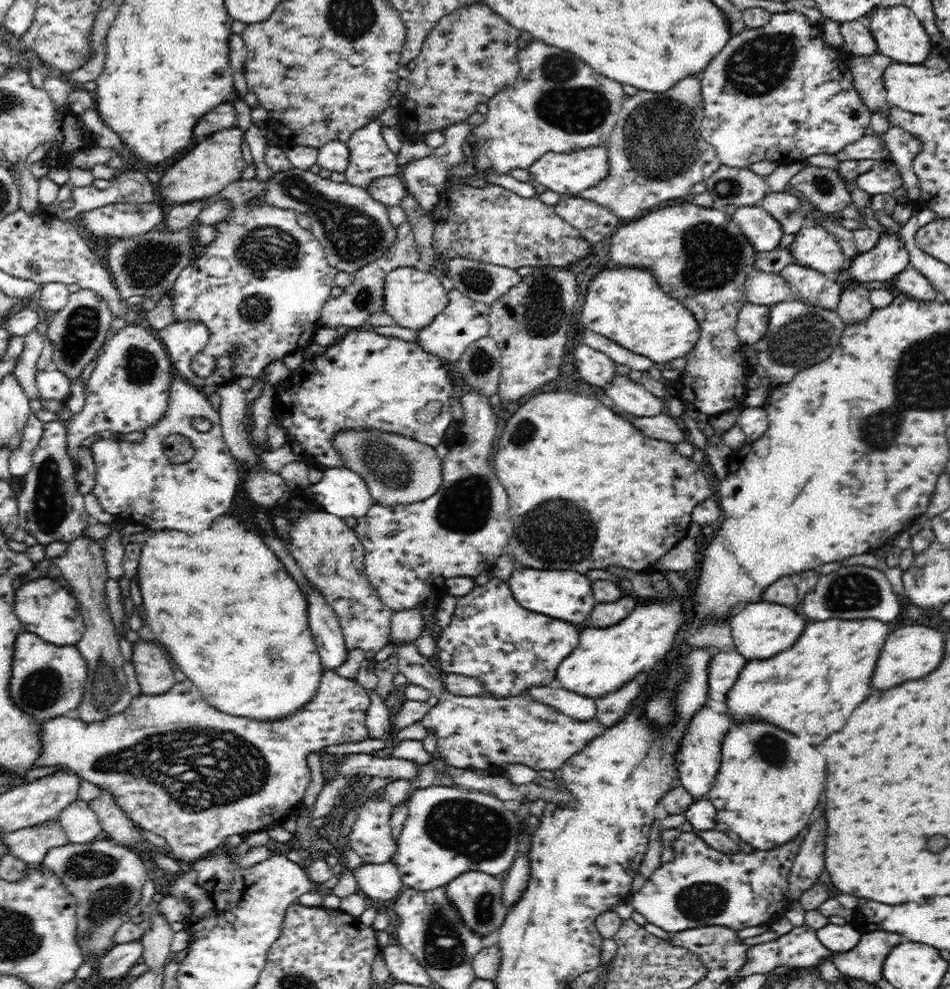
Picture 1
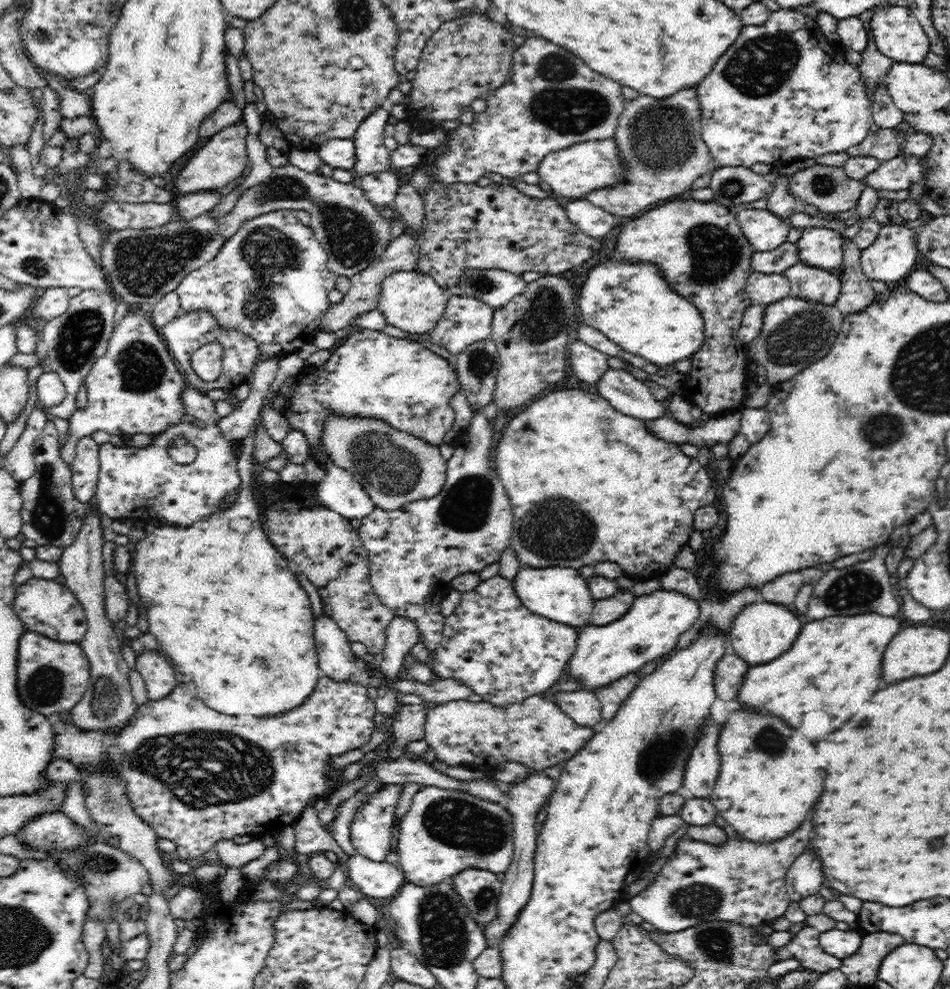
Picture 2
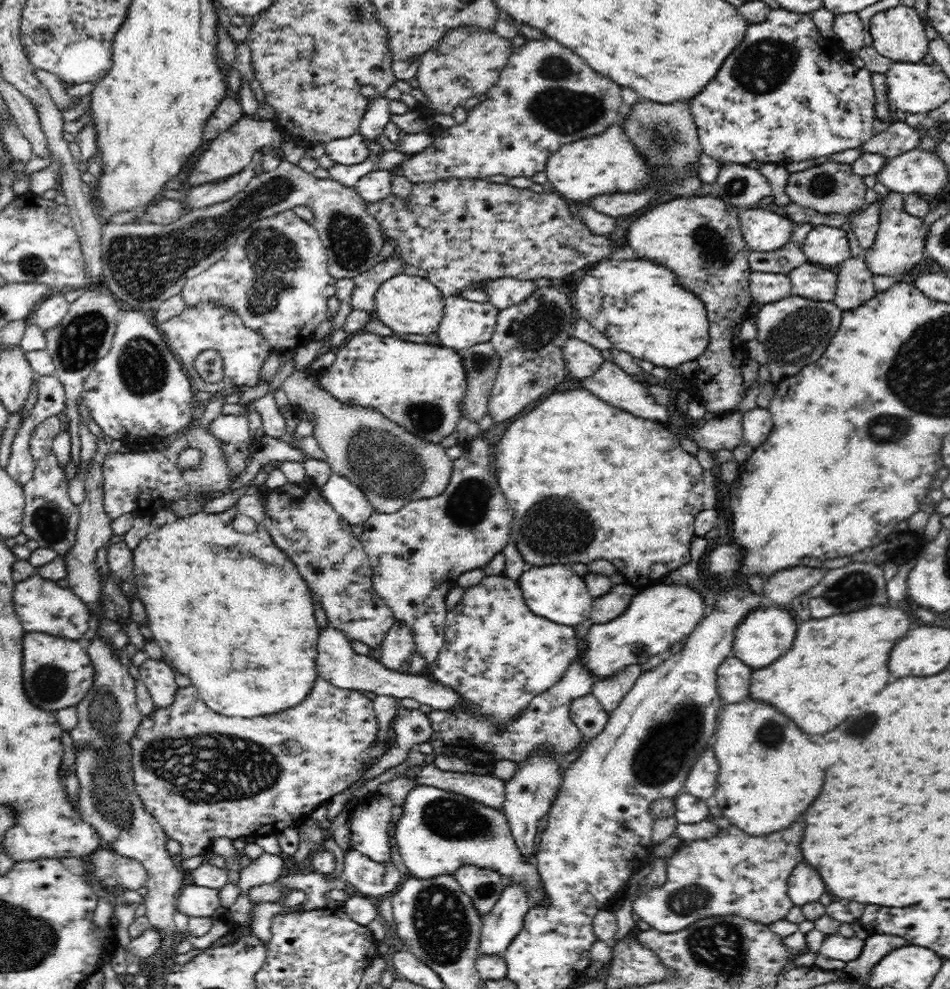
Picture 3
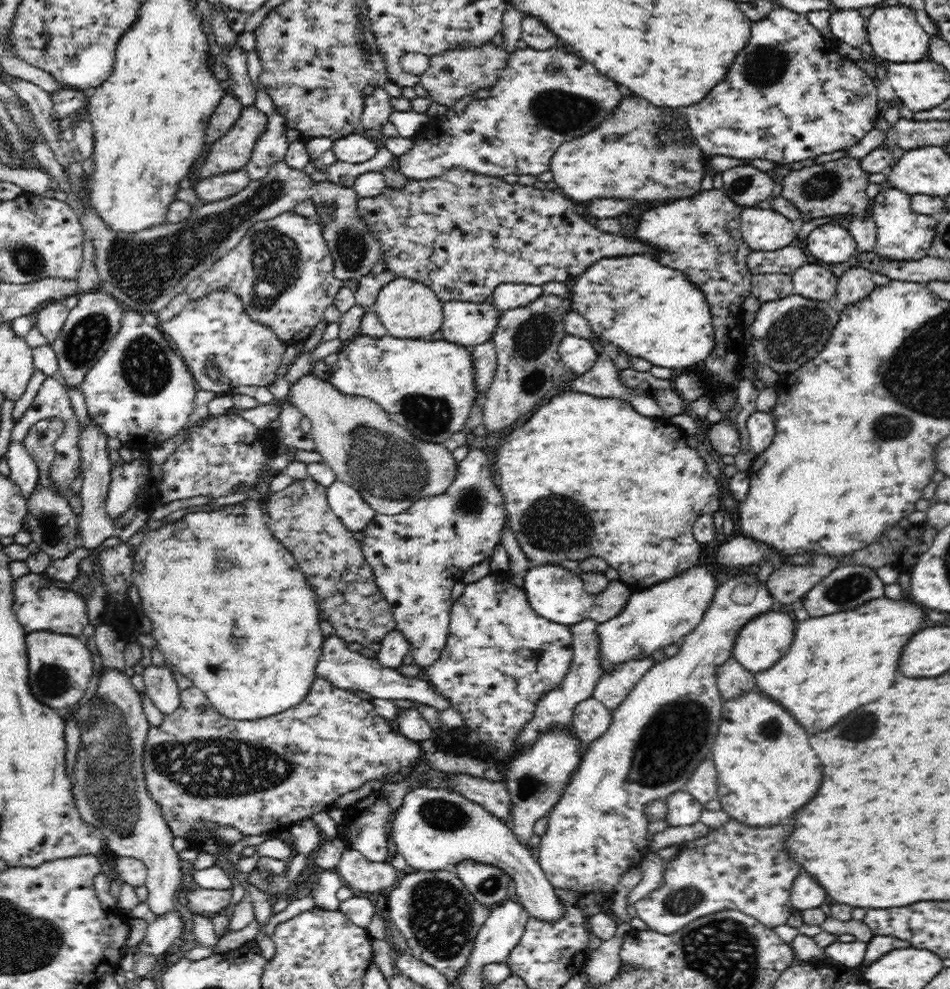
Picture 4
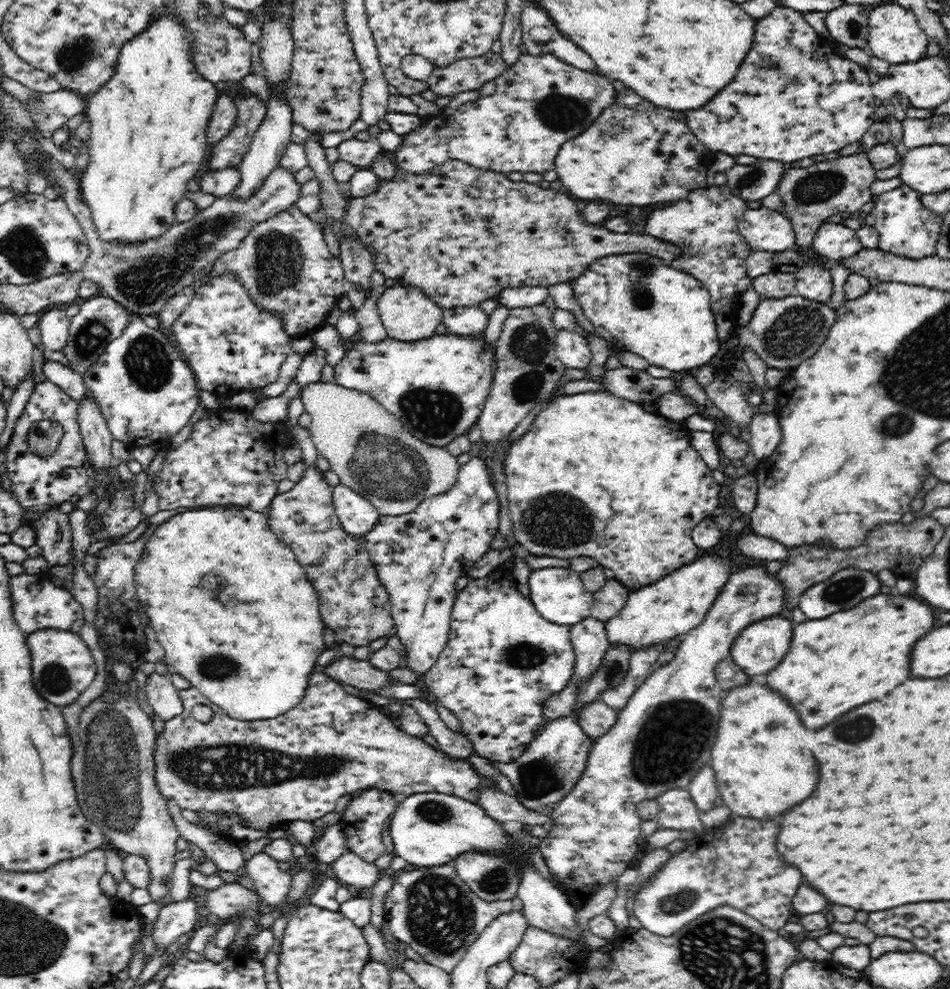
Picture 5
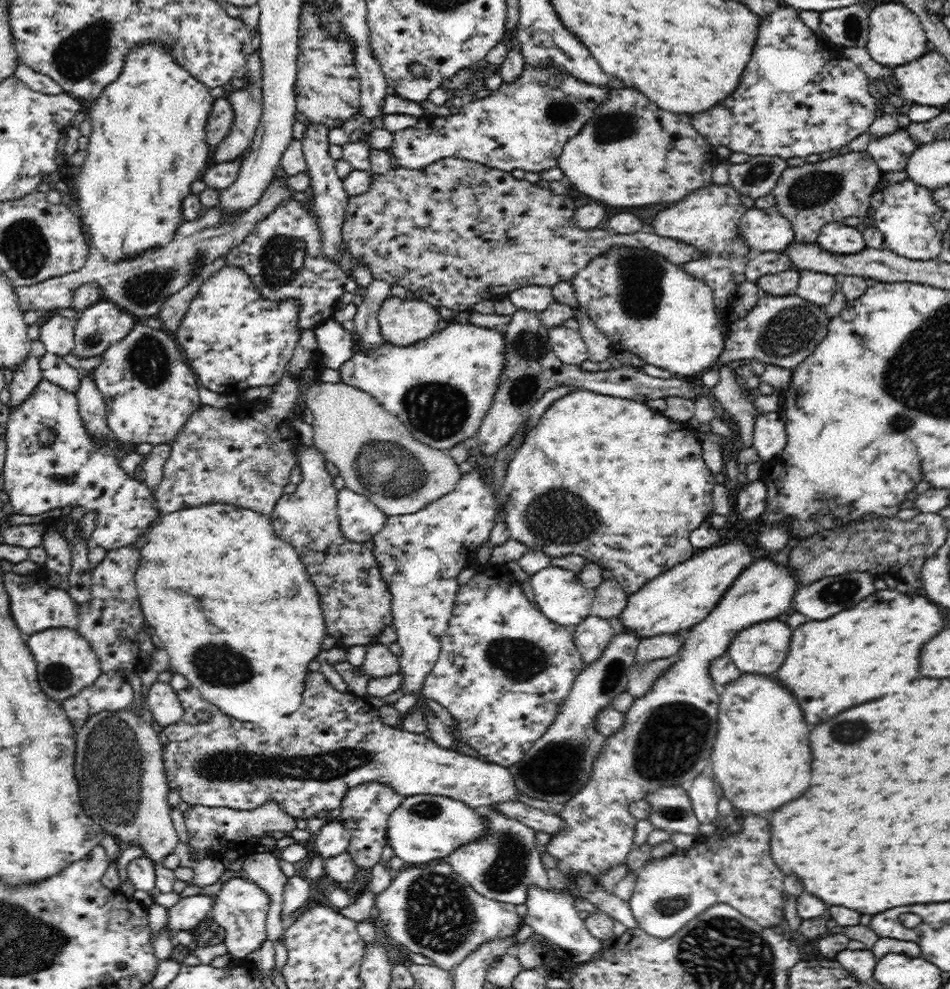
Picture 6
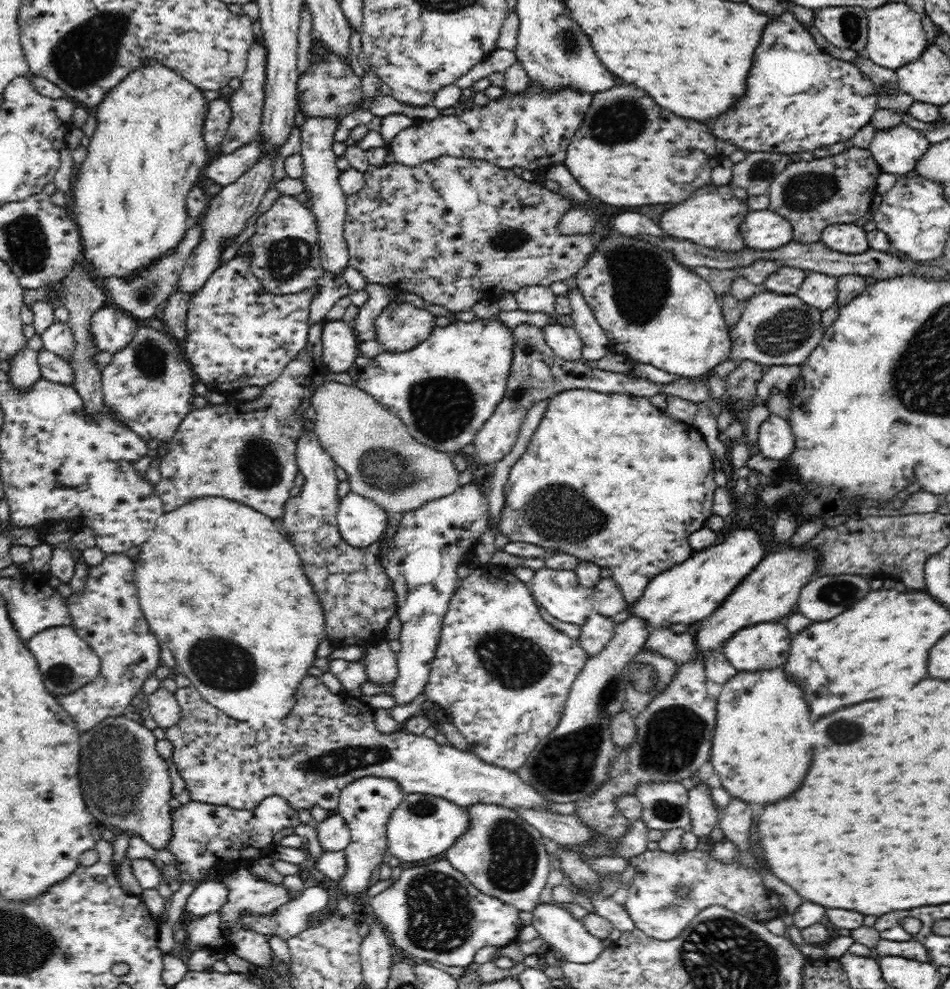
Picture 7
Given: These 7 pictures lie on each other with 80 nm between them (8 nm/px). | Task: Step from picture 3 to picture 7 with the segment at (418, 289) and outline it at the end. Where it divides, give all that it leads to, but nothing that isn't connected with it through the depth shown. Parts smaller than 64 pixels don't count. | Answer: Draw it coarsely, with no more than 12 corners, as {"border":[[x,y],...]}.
{"border":[[399,300],[376,319],[384,351],[408,352],[430,336],[435,316]]}

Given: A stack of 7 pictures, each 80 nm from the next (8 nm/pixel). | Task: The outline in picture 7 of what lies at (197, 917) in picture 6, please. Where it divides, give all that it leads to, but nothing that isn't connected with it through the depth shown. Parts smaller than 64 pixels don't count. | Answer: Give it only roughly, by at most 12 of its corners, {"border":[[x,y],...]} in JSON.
{"border":[[223,878],[200,883],[187,899],[186,918],[216,912],[227,901]]}

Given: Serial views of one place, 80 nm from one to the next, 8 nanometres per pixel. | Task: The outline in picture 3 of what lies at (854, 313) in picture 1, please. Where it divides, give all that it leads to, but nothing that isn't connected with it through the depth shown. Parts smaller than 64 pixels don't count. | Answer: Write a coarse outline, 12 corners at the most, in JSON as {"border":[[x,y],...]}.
{"border":[[864,260],[836,270],[832,301],[842,312],[877,294]]}

